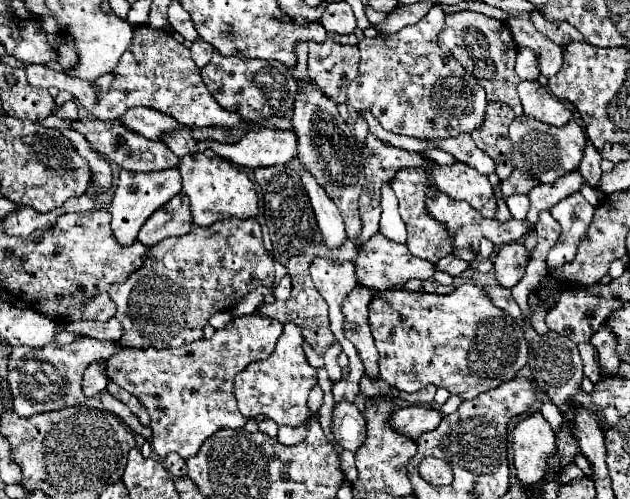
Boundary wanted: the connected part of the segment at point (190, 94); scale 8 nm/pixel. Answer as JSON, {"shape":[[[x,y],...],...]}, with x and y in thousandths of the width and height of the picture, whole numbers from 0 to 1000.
{"shape":[[[216,52],[206,96],[194,108],[181,144],[159,152],[156,160],[111,160],[102,144],[86,144],[76,132],[51,128],[41,132],[41,152],[51,172],[108,180],[117,200],[124,200],[146,232],[159,240],[184,240],[200,216],[232,212],[251,220],[263,232],[273,232],[295,257],[324,257],[324,253],[378,253],[384,236],[371,224],[359,224],[333,192],[330,176],[317,156],[317,140],[302,120],[302,100],[279,84],[267,64],[248,60],[241,52]]]}

